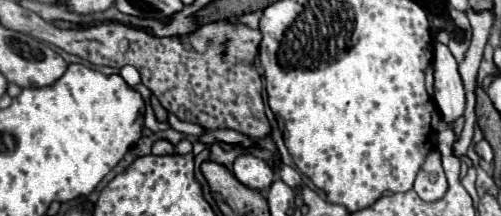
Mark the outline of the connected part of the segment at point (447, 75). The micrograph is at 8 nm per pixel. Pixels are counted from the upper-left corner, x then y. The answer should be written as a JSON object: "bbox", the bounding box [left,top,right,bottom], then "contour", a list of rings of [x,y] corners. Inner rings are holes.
{"bbox":[433,44,465,122],"contour":[[[435,44],[433,56],[435,78],[435,104],[439,106],[445,122],[455,122],[465,110],[465,86],[457,68],[457,60],[445,44]]]}

